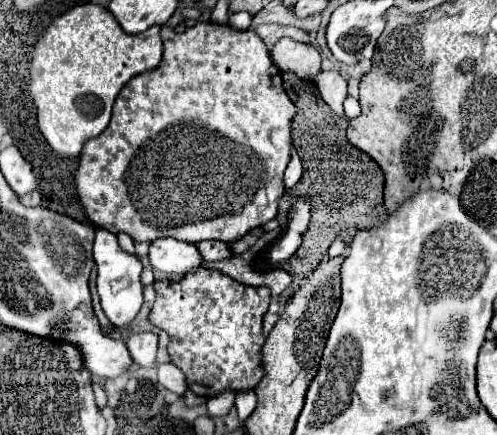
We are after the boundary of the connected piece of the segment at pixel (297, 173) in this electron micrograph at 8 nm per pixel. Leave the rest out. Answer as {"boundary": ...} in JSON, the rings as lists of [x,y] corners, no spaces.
{"boundary":[[[292,151],[292,159],[290,159],[288,169],[284,173],[284,187],[286,187],[286,191],[290,191],[300,181],[300,177],[302,177],[302,165],[300,165],[300,159],[298,159],[296,151]]]}

